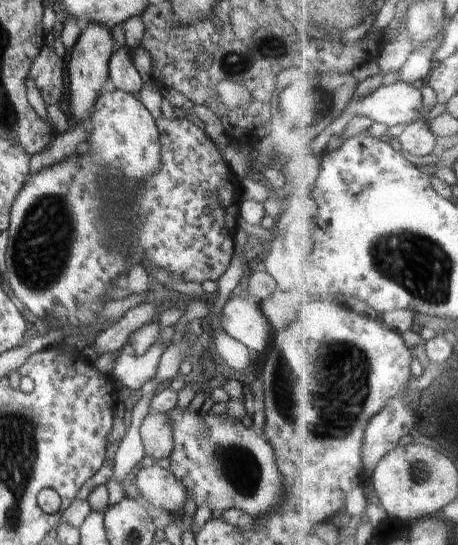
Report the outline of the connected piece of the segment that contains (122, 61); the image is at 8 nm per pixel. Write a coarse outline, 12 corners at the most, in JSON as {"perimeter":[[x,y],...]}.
{"perimeter":[[127,45],[112,53],[109,78],[116,90],[140,93],[144,82]]}

